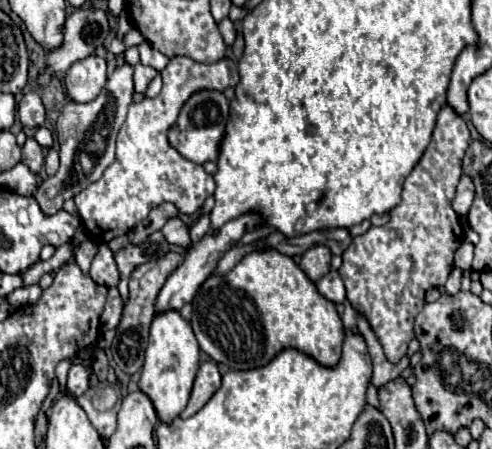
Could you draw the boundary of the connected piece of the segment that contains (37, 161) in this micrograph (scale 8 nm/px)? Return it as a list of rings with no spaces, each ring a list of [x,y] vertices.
[[[28,139],[22,147],[22,163],[30,167],[32,173],[38,173],[44,165],[44,155],[42,155],[42,147],[36,143],[36,139]]]

